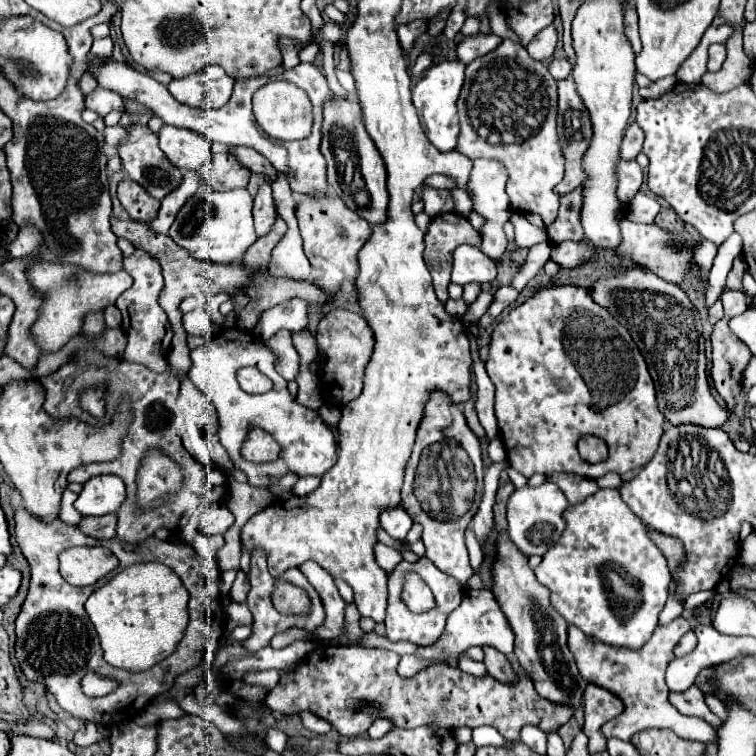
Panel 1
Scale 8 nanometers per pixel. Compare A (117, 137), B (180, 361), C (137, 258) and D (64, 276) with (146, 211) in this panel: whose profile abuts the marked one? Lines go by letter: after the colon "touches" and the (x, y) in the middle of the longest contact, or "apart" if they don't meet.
A: apart
B: touches (139, 221)
C: apart
D: apart

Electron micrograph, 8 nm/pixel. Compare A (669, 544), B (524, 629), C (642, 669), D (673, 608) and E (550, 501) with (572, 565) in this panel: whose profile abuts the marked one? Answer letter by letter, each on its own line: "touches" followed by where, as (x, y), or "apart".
A: touches (660, 551)
B: touches (549, 598)
C: touches (609, 643)
D: touches (661, 611)
E: touches (561, 533)

